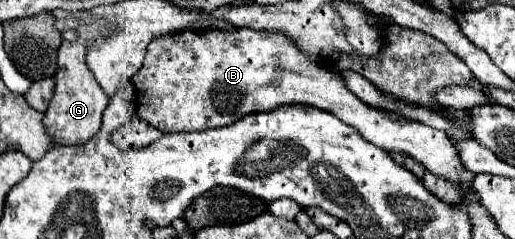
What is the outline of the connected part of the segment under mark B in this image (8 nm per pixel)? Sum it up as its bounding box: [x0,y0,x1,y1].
[133,27,473,191]

